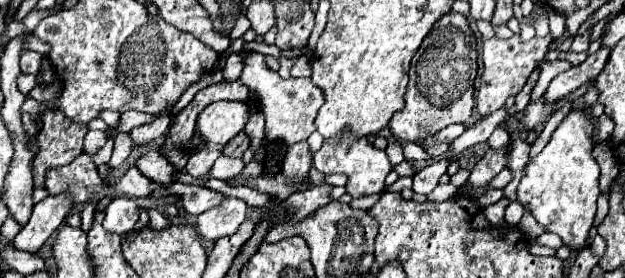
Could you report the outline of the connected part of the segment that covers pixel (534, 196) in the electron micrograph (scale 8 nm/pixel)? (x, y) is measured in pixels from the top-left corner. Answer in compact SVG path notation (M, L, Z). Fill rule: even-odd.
M571 109L553 131L545 149L525 165L525 177L517 187L517 201L551 233L559 235L573 251L585 247L597 211L599 165L593 159L593 121L585 111Z

